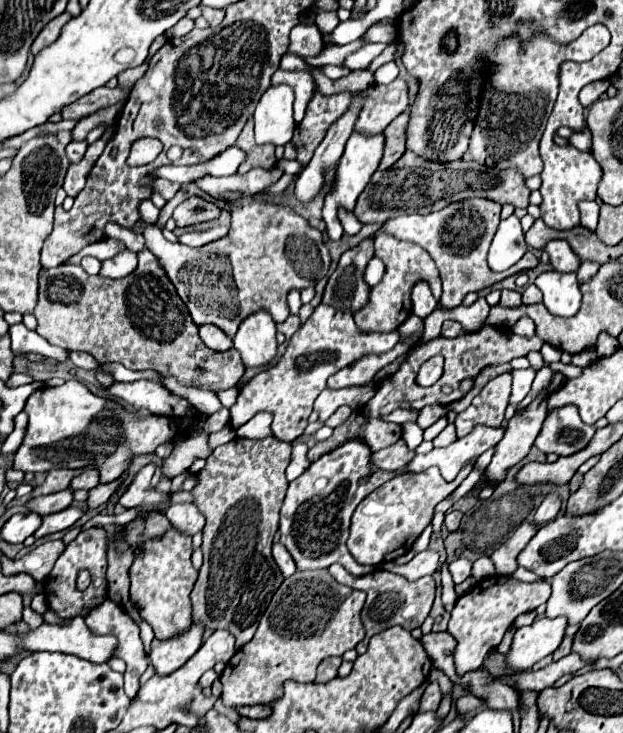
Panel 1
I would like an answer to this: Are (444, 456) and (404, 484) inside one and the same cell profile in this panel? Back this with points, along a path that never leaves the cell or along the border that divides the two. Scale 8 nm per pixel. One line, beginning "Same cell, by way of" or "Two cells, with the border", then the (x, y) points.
Two cells, with the border (396, 475), (421, 474), (423, 471), (435, 466), (441, 471), (441, 477), (445, 481), (451, 482), (468, 462), (476, 458)

